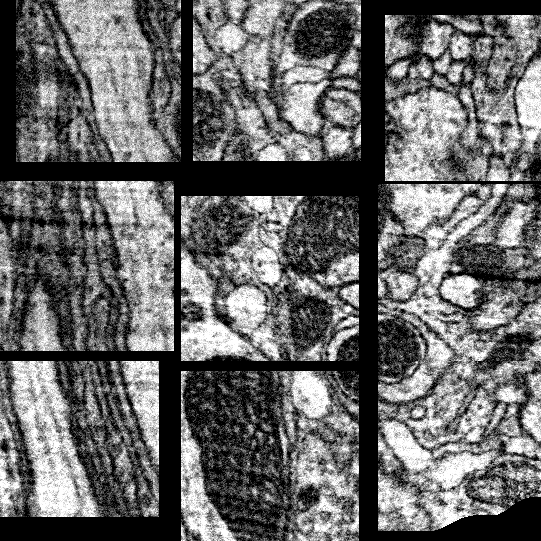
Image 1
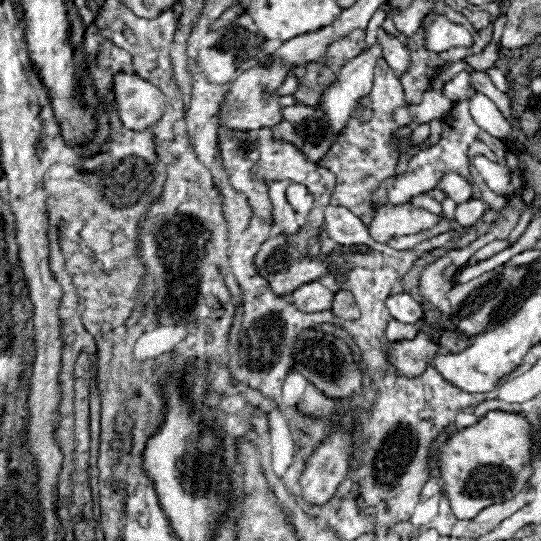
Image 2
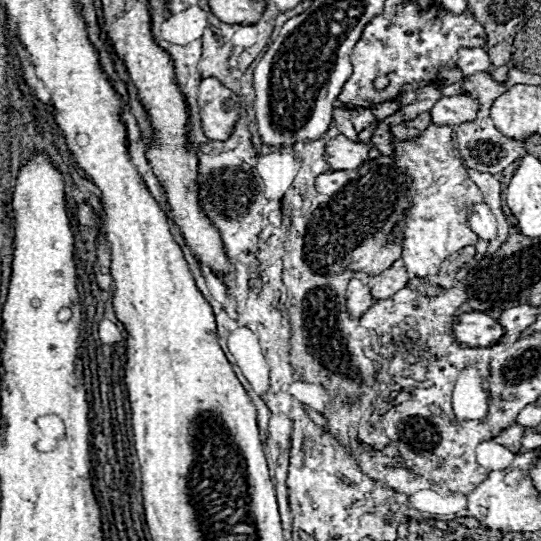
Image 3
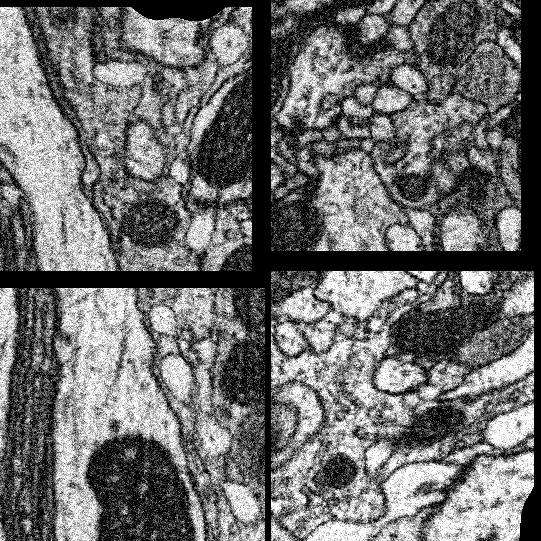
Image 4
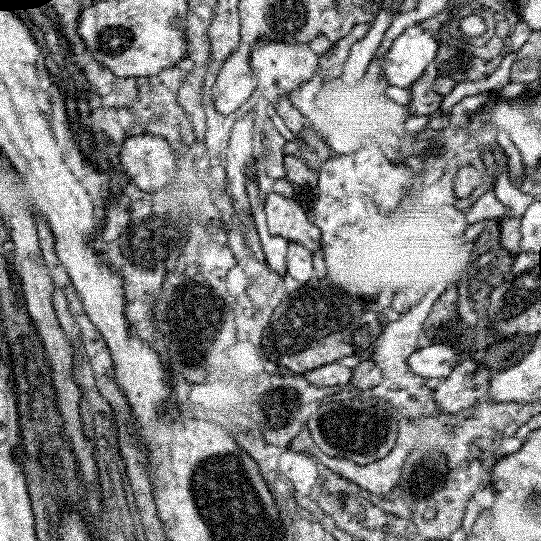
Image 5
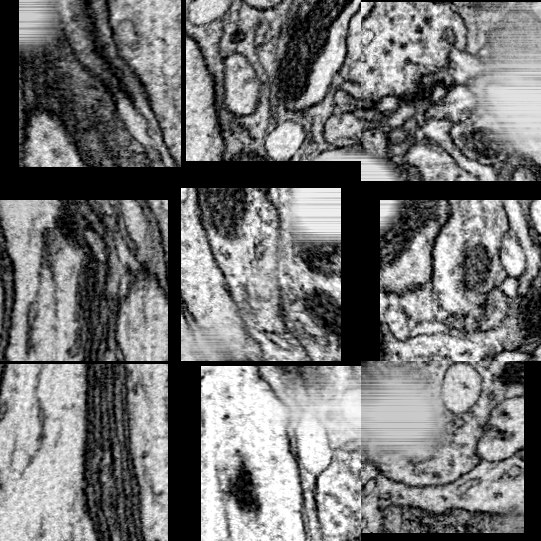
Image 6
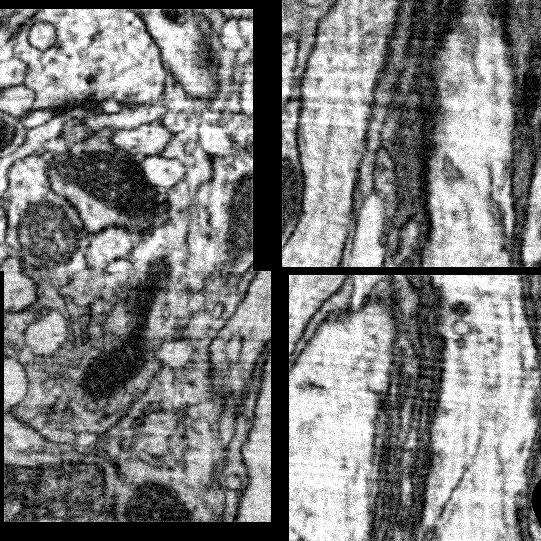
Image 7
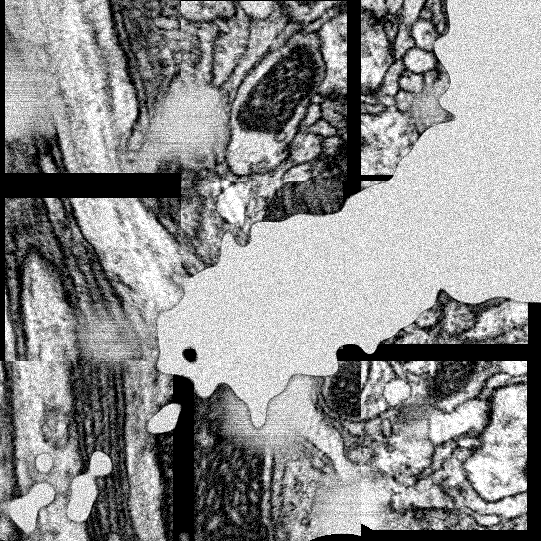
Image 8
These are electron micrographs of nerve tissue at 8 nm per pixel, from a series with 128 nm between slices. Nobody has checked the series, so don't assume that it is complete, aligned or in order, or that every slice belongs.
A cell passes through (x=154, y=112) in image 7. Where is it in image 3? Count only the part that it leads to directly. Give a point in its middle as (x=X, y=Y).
(x=342, y=118)

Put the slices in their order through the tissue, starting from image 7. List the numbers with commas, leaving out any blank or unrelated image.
7, 6, 3, 4, 8, 1, 5, 2

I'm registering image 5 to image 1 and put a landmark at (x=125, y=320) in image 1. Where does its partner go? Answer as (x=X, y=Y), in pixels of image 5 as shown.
(x=131, y=434)

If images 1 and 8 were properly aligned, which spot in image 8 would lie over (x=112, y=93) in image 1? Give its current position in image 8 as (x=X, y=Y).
(x=76, y=130)

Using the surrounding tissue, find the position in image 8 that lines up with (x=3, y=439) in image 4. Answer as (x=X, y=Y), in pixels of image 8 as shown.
(x=79, y=402)

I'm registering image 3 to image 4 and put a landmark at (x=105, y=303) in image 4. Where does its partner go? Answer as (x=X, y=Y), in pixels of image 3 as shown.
(x=156, y=265)

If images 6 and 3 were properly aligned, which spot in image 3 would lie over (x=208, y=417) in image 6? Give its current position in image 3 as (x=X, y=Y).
(x=191, y=418)

